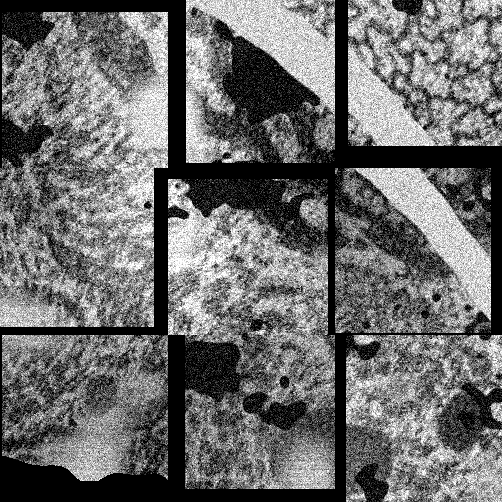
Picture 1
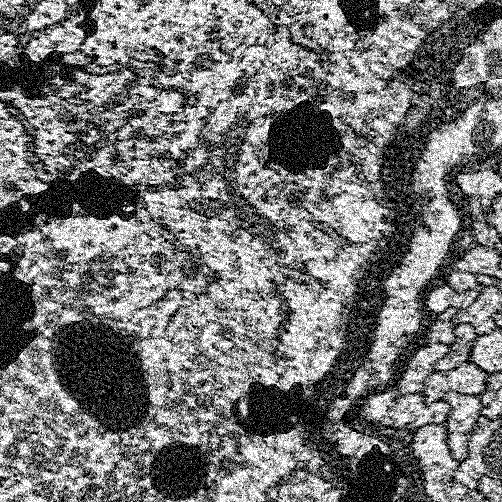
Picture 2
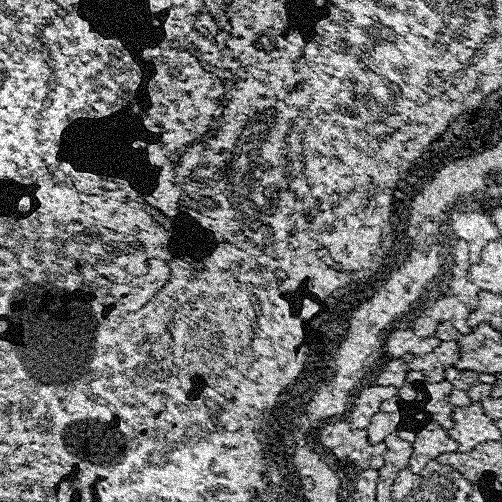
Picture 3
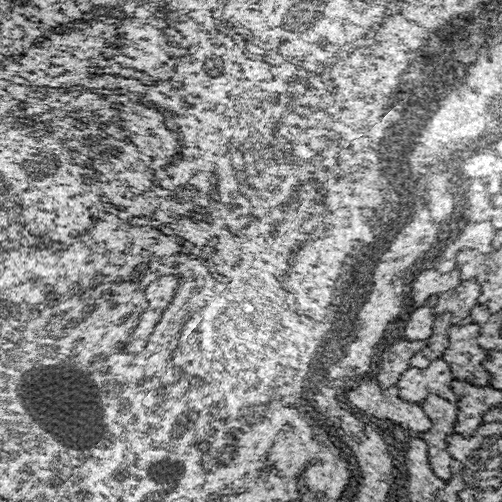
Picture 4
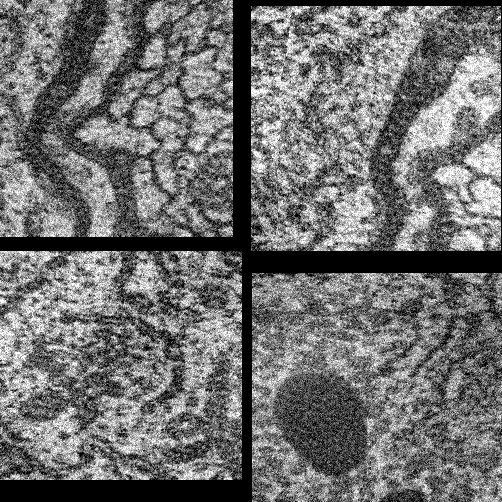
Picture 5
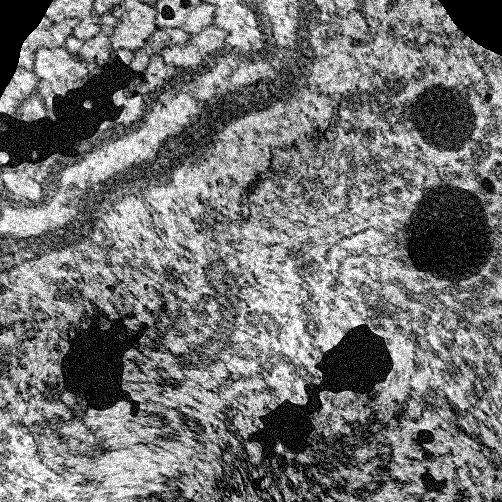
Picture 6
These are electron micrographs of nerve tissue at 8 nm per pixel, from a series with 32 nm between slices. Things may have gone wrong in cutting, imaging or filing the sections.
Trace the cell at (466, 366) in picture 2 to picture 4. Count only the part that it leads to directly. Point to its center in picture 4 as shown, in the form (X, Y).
(417, 383)

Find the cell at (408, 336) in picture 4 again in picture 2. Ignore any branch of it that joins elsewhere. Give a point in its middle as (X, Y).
(440, 333)

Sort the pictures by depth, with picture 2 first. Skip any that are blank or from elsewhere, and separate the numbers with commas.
2, 6, 3, 1, 5, 4

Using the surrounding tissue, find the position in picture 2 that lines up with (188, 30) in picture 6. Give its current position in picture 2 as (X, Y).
(436, 374)

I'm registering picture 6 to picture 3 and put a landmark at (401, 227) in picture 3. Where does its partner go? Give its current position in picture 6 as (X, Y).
(89, 210)

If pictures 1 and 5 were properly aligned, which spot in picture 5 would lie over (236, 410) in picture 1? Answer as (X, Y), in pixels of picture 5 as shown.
(332, 320)

